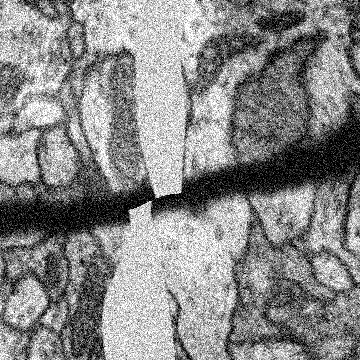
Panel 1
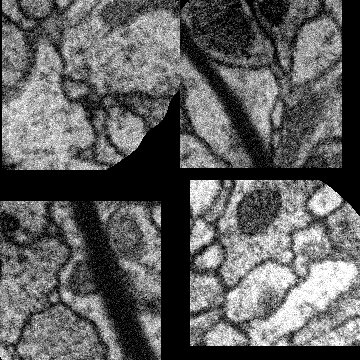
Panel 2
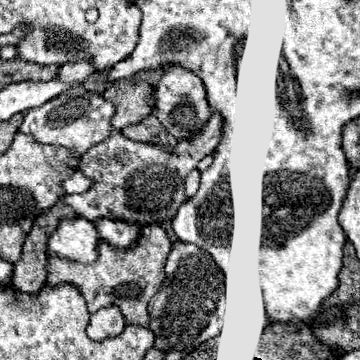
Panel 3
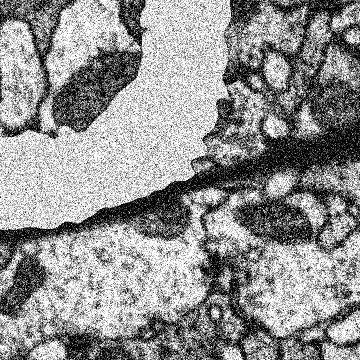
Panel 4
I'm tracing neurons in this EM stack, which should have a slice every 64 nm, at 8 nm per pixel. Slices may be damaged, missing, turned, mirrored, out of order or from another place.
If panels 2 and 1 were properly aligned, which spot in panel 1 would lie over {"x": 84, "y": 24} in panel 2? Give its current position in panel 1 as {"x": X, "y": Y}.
{"x": 32, "y": 99}

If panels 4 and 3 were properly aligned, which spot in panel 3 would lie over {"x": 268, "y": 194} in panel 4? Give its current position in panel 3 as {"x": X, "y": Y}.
{"x": 76, "y": 69}

